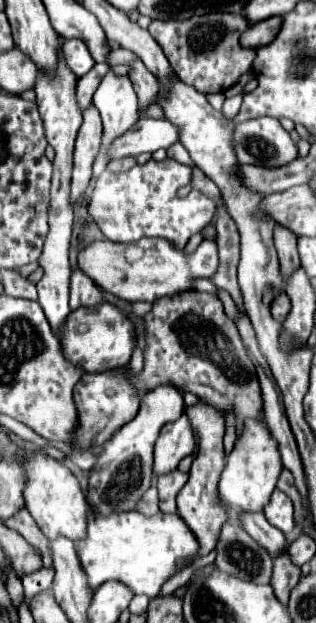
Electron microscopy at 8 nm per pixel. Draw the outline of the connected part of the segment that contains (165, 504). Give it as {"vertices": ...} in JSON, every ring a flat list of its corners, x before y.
{"vertices":[[175,470,171,474,165,474,165,478,157,478,157,488,159,488,159,508,161,512,175,514,175,498,181,490,181,486,187,482,187,474]]}

